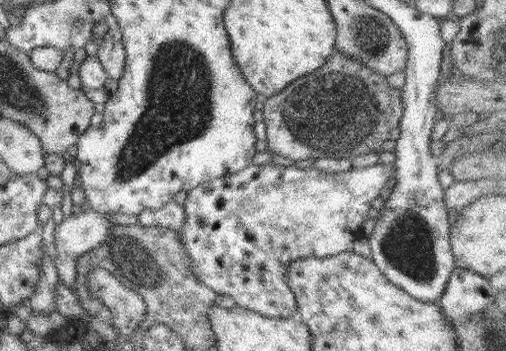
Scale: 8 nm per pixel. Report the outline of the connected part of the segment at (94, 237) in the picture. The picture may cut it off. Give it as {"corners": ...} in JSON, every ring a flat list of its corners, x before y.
{"corners":[[89,211,80,212,79,214,72,214,70,217,65,218,62,224,55,228,55,248,57,257,55,258,55,264,60,280,66,284,66,286,74,286,76,282,77,271,75,270,74,263,76,258,80,258,86,251,91,248,100,246,100,244,106,243,106,240,110,237,112,228,115,226,115,222,110,220,109,215]]}

